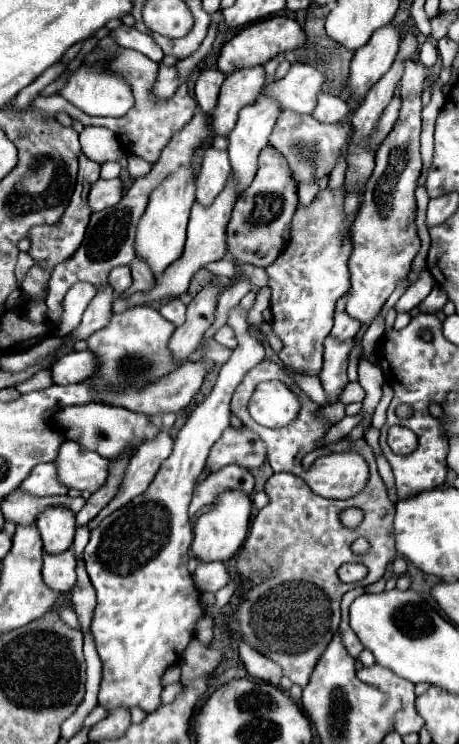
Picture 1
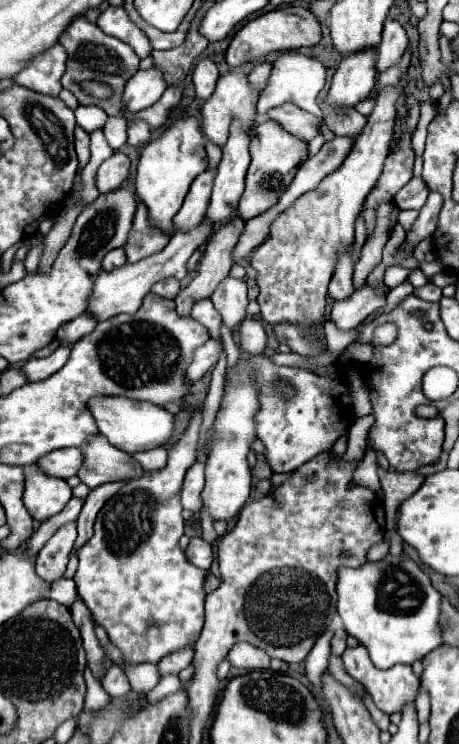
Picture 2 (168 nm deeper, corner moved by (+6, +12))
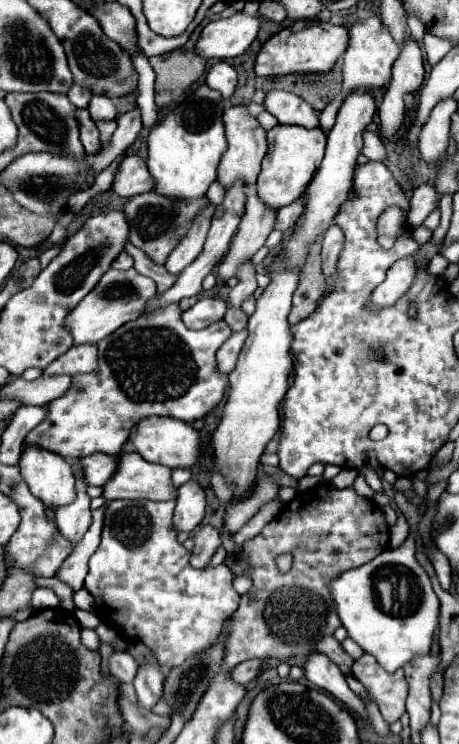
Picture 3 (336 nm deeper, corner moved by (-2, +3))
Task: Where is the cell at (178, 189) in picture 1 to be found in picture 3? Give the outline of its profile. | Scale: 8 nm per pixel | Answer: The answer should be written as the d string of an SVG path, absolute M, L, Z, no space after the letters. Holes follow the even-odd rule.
M201 85L185 103L181 103L175 111L171 111L161 123L151 129L151 135L147 139L147 167L153 177L155 193L181 201L193 201L207 193L211 181L217 177L219 159L227 149L225 131L221 123L225 105L229 105L229 101L225 101L207 85Z

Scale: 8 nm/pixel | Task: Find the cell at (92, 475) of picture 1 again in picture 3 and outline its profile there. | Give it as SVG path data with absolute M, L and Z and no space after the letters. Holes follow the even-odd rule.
M121 453L117 471L103 487L103 499L173 499L177 489L171 483L171 469L149 463L137 453Z

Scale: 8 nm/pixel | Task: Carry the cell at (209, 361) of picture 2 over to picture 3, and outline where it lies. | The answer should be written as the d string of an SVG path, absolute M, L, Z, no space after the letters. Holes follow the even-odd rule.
M243 329L243 331L239 331L239 333L233 333L233 335L221 345L221 349L217 351L217 371L219 371L219 373L227 375L227 373L233 371L233 367L235 367L235 363L237 363L237 355L239 355L245 339L247 339L247 331Z

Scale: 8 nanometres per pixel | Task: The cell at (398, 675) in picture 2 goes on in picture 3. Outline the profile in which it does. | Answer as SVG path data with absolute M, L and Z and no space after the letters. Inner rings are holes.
M363 655L353 665L353 675L359 679L365 689L371 693L383 719L391 725L405 713L407 699L407 681L403 669L395 671L395 675L387 673L371 655Z

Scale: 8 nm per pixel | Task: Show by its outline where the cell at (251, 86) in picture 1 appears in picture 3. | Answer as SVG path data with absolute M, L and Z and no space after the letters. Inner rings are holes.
M231 105L229 109L225 109L223 125L225 125L225 135L227 135L227 151L221 157L217 179L223 183L225 189L233 185L235 179L243 179L247 185L255 183L261 169L261 159L267 153L267 131L259 125L257 117L249 113L247 105Z

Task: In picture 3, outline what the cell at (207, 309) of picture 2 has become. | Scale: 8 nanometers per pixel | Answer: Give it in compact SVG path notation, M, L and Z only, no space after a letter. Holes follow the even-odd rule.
M203 297L199 299L191 309L183 313L183 323L189 329L205 329L211 323L217 323L223 319L227 311L227 305L223 299L217 297Z

